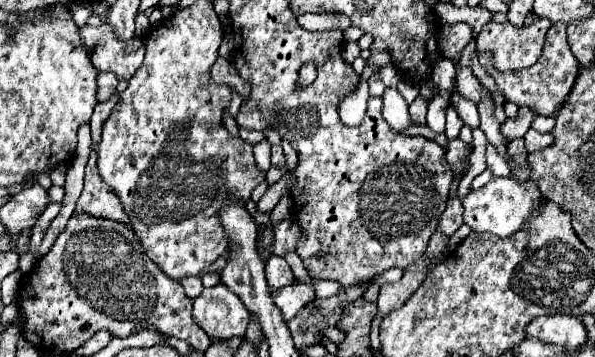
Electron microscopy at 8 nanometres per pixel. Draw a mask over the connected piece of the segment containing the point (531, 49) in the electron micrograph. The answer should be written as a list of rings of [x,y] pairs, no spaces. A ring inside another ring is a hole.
[[[535,19],[529,27],[519,29],[513,27],[511,23],[487,23],[483,27],[483,31],[477,37],[477,51],[485,53],[489,51],[493,55],[493,67],[497,71],[511,71],[511,69],[525,69],[531,67],[539,61],[541,53],[543,53],[543,43],[545,43],[545,33],[549,31],[553,23],[549,19]]]

